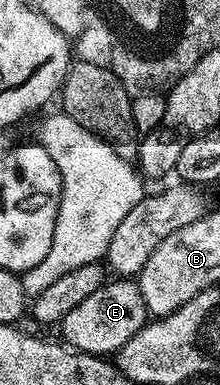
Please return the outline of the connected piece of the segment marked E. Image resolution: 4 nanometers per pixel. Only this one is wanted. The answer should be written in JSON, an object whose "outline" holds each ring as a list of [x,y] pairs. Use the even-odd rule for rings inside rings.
{"outline":[[[127,276],[115,281],[119,282],[104,281],[103,286],[93,292],[93,296],[81,300],[77,308],[73,308],[63,317],[61,329],[66,345],[85,354],[111,356],[123,347],[125,340],[129,340],[142,326],[147,325],[147,305],[138,281]]]}

